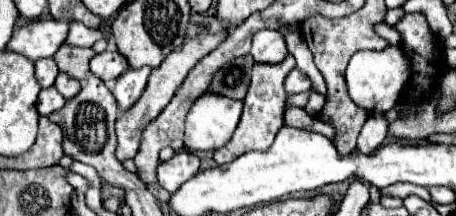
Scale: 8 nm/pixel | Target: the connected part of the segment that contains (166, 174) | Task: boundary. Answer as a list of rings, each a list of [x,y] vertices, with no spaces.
[[[183,150],[175,154],[171,160],[161,162],[157,166],[157,178],[159,184],[173,194],[179,190],[181,184],[185,184],[193,174],[197,174],[197,170],[199,170],[199,158]]]

